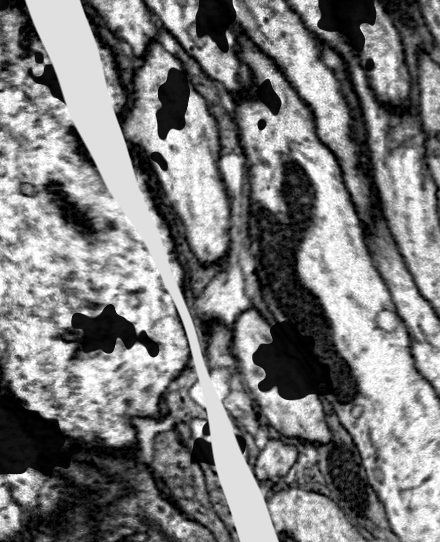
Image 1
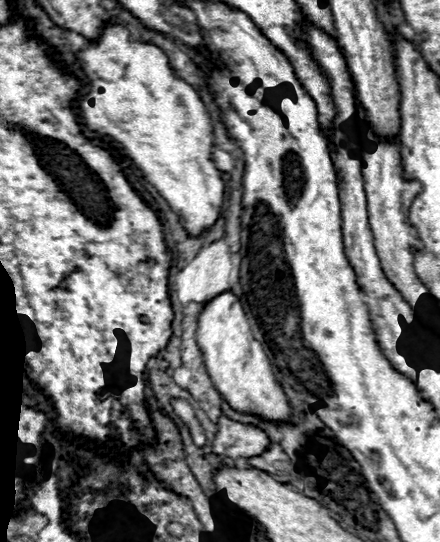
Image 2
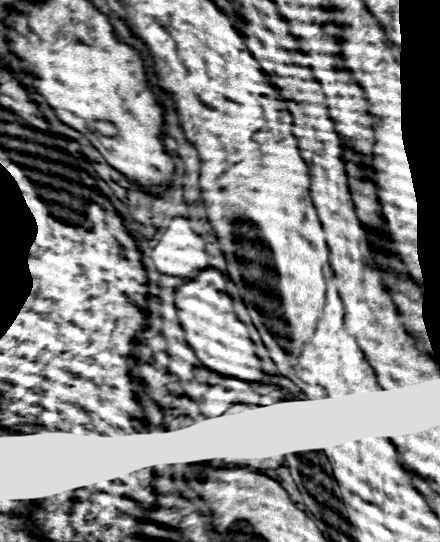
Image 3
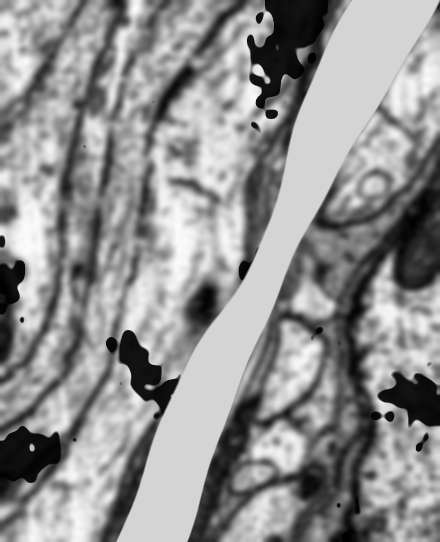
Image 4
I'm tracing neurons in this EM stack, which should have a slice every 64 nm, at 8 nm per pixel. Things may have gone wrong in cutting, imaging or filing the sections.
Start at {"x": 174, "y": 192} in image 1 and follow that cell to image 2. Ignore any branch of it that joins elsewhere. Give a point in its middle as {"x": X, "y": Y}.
{"x": 157, "y": 116}

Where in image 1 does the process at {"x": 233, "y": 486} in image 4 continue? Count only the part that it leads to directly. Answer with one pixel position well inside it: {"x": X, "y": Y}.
{"x": 277, "y": 459}

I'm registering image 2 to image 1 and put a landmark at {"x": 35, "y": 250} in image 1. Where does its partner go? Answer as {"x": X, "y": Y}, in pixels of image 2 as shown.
{"x": 46, "y": 217}

